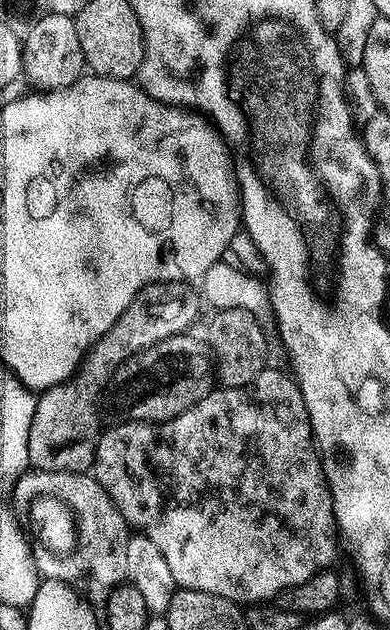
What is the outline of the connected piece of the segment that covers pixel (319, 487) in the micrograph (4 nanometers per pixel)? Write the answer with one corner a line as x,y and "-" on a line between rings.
266,367
256,380
242,385
239,389
211,388
210,394
200,399
200,403
170,421
123,421
111,424
111,429
107,433
105,430
99,436
94,452
93,477
109,495
127,526
148,538
160,551
160,555
164,555
177,588
204,591
208,595
220,595
242,607
254,607
259,603
273,602
286,589
294,589
333,566
330,564
338,553
338,541
340,542
340,530
334,519
334,500
330,497
326,476
322,474
322,459
318,456
314,432
310,426
308,411
304,407
302,393
298,389
298,382
291,376
288,377
276,369

